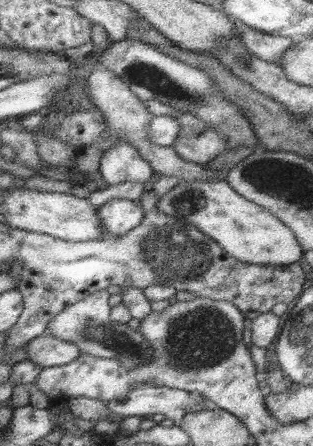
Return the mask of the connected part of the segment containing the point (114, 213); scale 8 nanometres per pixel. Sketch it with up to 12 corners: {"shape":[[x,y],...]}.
{"shape":[[112,198],[97,208],[103,237],[124,235],[143,216],[139,200]]}

